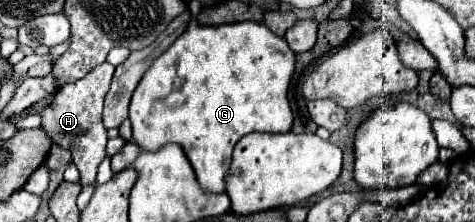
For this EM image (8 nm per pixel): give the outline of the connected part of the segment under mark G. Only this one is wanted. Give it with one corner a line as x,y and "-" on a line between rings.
193,19
187,31
145,71
139,81
129,119
133,125
133,143
143,151
155,151
165,143
183,147
197,181
205,193
225,193
225,177
229,171
235,143
253,133
285,133
293,127
293,113
287,99
287,89
295,71
295,53
287,41
271,33
263,23
231,23
217,27
201,27

